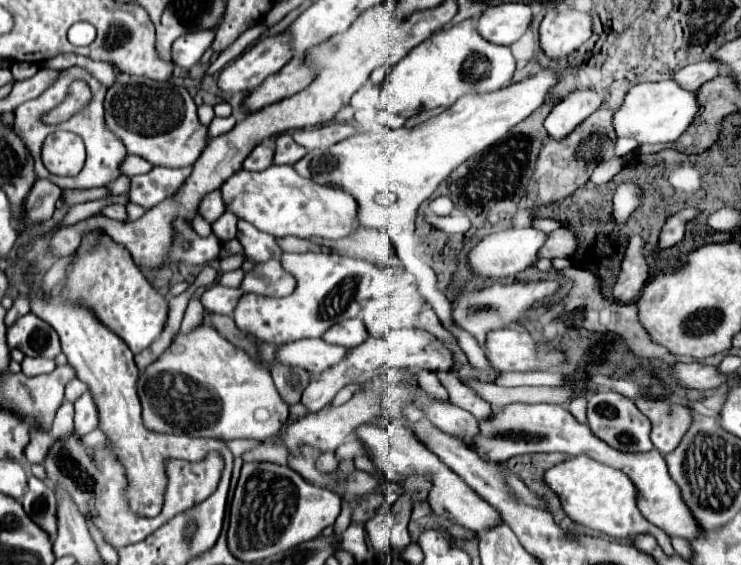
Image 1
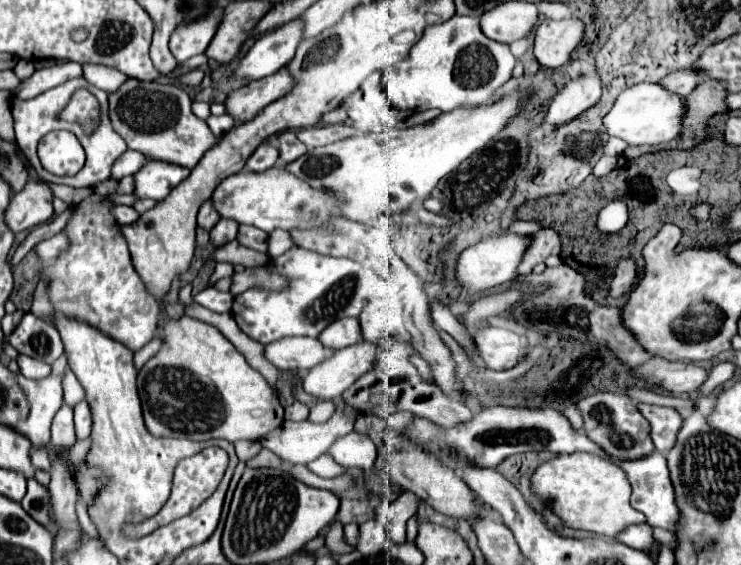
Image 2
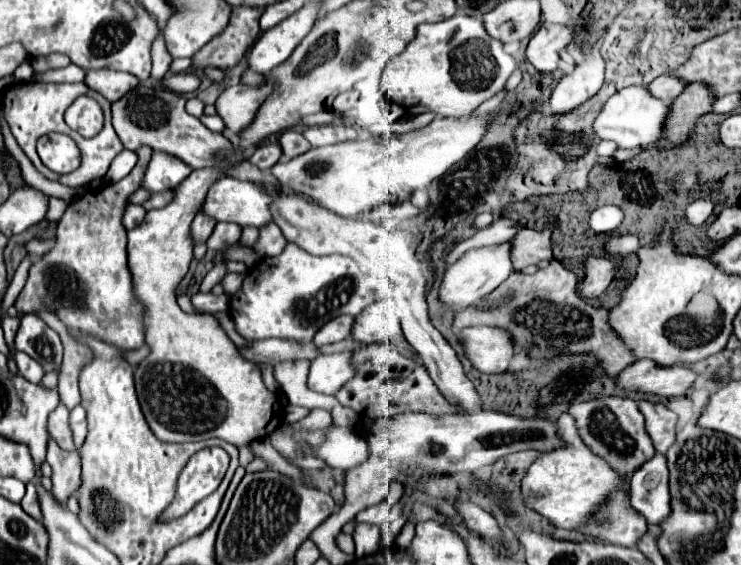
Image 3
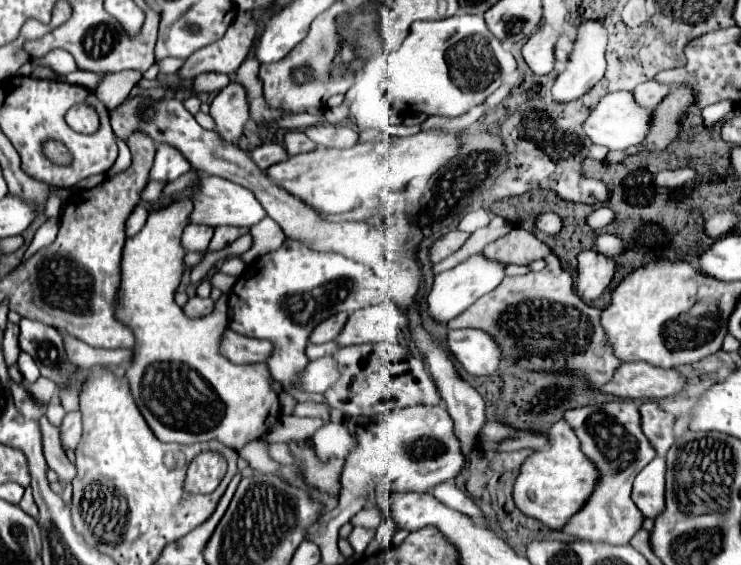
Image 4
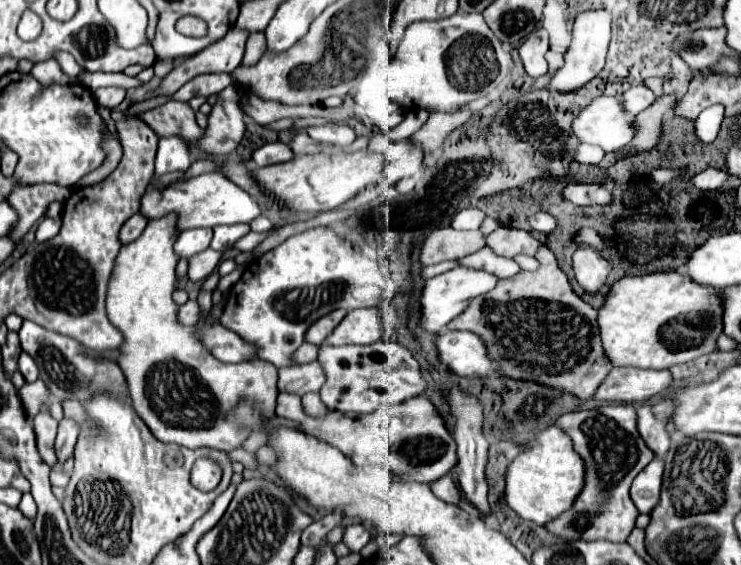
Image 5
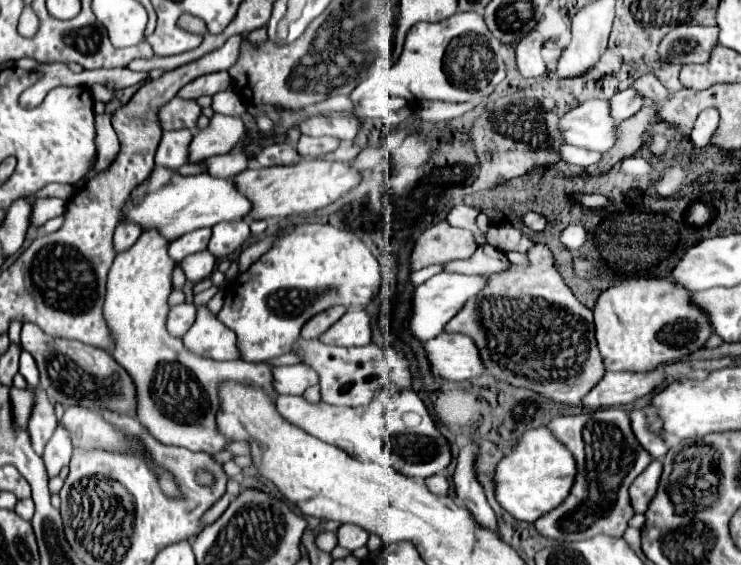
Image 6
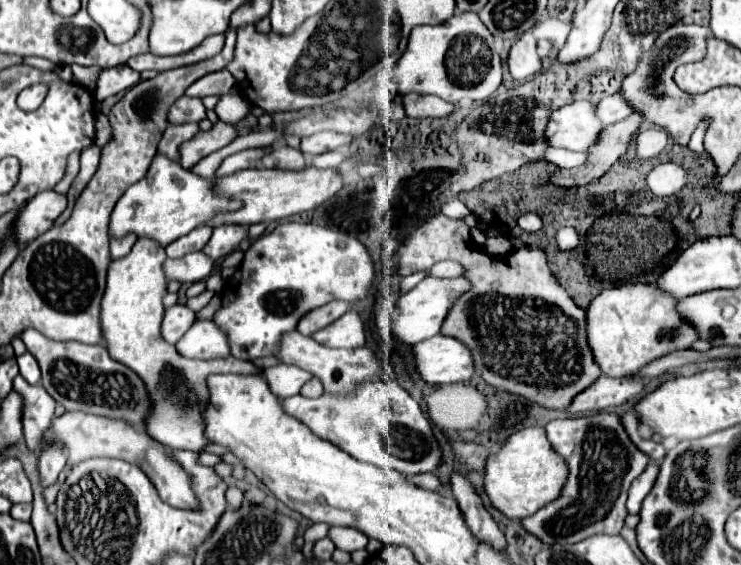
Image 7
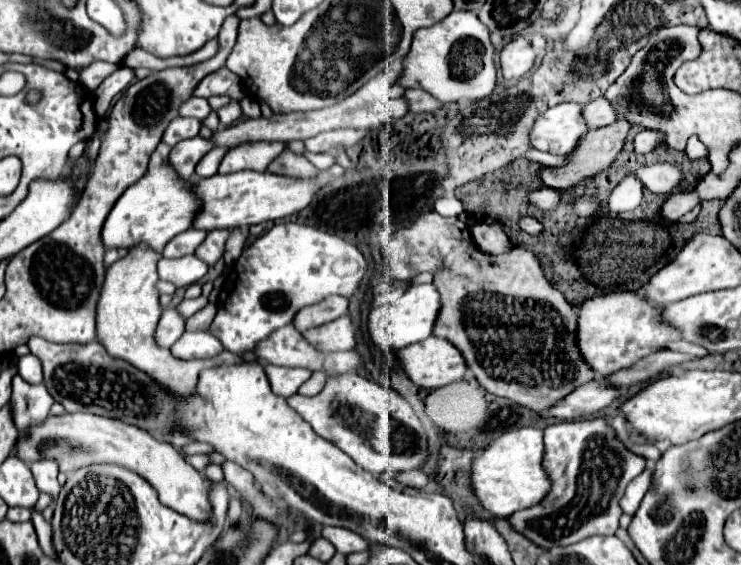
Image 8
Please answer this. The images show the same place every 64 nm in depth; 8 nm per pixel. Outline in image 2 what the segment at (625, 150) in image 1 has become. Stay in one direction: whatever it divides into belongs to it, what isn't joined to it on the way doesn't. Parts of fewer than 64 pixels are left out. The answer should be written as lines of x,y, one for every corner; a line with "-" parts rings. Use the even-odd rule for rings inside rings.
608,138
608,142
602,146
602,152
608,156
620,156
626,148
628,148
626,142
622,142
618,138

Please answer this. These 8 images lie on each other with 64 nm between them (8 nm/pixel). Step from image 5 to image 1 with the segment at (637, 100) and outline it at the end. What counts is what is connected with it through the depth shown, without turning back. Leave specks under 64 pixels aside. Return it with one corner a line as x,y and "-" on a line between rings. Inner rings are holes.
704,60
704,62
692,64
692,66
684,66
682,72
676,74
672,80
678,82
678,84
682,84
686,90
698,90
704,82
708,82
716,74
720,74
718,62

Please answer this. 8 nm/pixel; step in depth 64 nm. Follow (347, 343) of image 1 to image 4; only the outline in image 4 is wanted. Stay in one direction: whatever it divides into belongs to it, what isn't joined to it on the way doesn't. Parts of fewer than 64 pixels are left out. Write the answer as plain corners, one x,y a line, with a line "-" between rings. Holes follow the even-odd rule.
334,314
332,318
326,318
324,322
320,322
320,326
316,326
316,330
312,330
310,342
312,344
324,344
324,342
334,340
340,334
346,320
348,320
348,314

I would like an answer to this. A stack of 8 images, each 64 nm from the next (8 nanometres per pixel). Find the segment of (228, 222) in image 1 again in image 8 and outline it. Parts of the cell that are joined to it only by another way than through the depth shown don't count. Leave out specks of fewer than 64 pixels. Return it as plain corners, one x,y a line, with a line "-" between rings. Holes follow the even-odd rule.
212,230
208,232
208,238
204,238
204,242
196,248
196,256
204,258
204,262
208,262
208,266
212,266
214,262
218,262
224,254
224,242
228,238
230,230

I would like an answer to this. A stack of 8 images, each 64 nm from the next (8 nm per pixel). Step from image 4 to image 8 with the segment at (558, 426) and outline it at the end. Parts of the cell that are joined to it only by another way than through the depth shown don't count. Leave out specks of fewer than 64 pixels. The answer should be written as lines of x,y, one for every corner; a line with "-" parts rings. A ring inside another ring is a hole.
518,428
504,432
490,440
480,450
480,454
476,450
470,466
470,484
480,506
500,518
506,518
516,510
536,506
550,490
550,480
540,466
542,454
542,430
538,428

